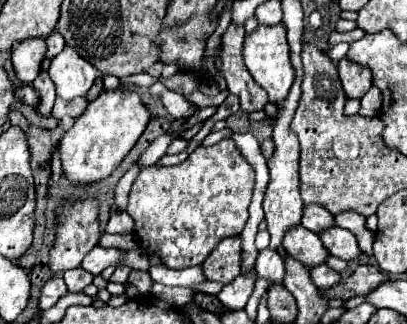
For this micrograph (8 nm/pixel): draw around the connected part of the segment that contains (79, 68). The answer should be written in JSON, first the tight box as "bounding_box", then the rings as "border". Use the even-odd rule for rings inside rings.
{"bounding_box":[48,47,102,99],"border":[[[64,47],[62,53],[50,61],[48,73],[56,85],[56,95],[62,99],[74,99],[86,95],[92,83],[98,79],[98,75],[102,75],[72,47]]]}

